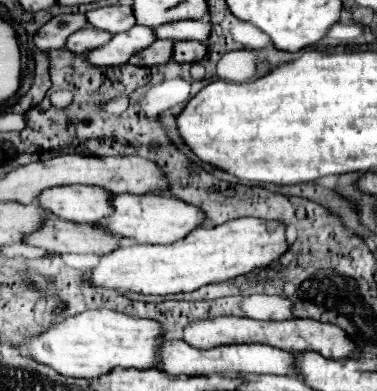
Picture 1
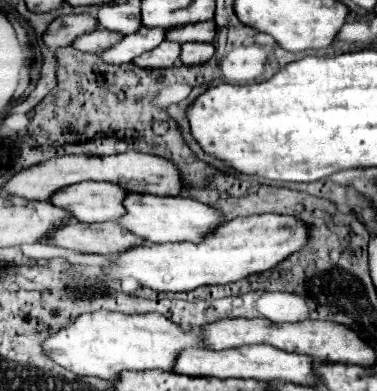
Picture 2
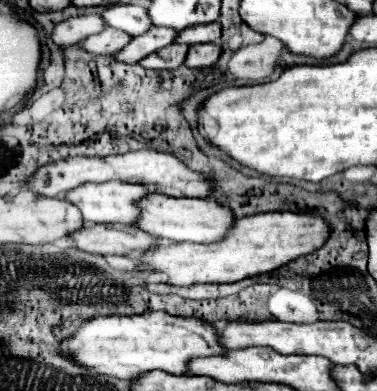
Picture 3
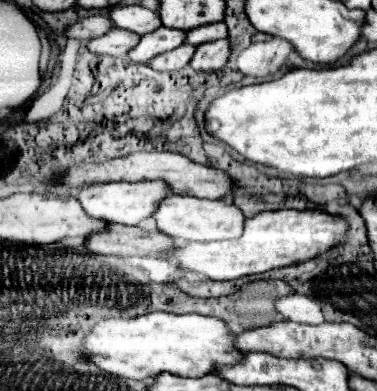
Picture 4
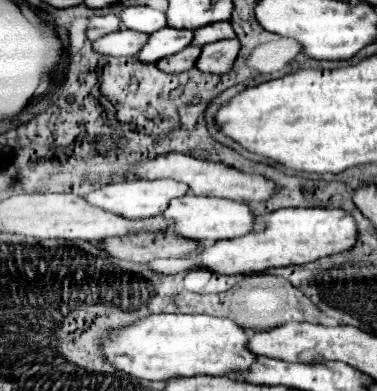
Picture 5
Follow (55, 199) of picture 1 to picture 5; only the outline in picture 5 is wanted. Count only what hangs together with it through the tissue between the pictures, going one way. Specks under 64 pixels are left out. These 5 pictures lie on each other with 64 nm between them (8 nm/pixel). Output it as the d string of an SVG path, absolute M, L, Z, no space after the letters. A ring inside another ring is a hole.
M126 180L126 182L112 182L106 186L100 186L92 190L84 200L96 208L104 208L106 212L116 212L118 216L124 216L128 220L140 220L140 218L152 218L164 212L168 202L172 198L184 196L188 192L186 184L180 184L176 180Z

